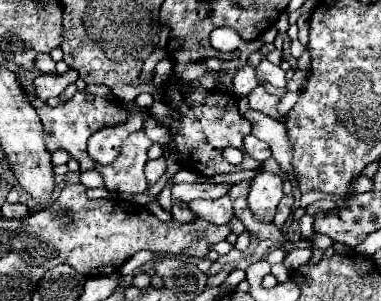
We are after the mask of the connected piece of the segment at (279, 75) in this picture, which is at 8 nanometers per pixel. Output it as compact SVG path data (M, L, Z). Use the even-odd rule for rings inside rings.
M263 60L257 66L257 78L259 78L259 84L271 84L275 88L285 88L287 86L285 72L279 66L271 64L269 60Z

